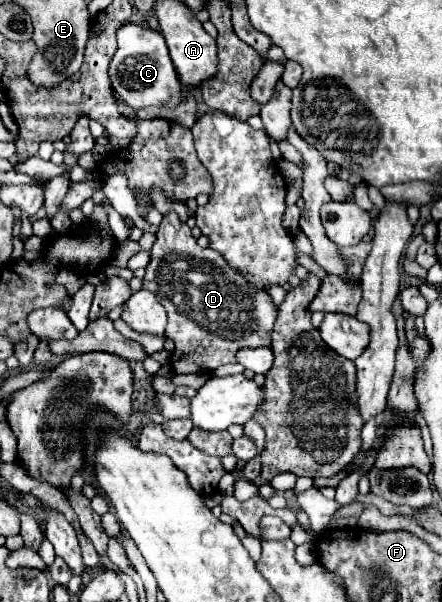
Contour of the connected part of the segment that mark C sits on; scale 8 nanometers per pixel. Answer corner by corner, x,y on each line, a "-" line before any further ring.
123,24
117,30
119,48
109,66
111,86
117,98
121,98
131,108
145,108
145,106
177,106
181,98
181,82
179,74
171,62
167,44
163,36
147,26
139,24

